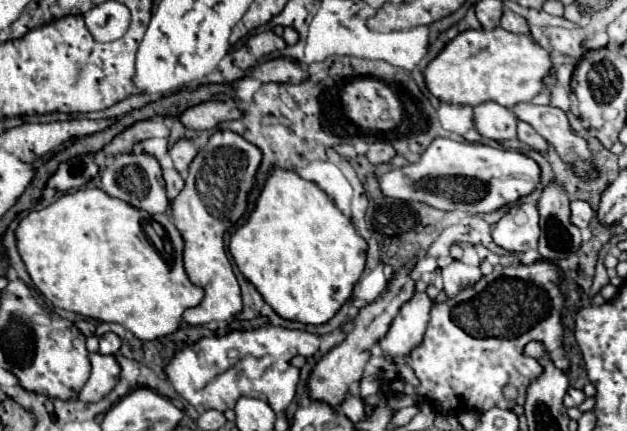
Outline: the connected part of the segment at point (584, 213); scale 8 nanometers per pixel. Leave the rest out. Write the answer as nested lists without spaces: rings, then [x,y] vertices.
[[[571,201],[571,221],[579,229],[587,229],[591,219],[595,217],[595,211],[587,201]]]

